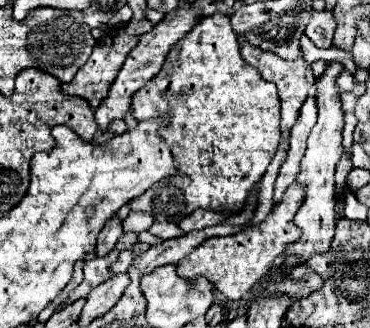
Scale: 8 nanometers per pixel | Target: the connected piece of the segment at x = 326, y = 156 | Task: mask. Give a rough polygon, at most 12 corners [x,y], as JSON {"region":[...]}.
{"region":[[331,61],[317,79],[319,119],[309,133],[295,215],[303,235],[289,255],[329,251],[343,109]]}

